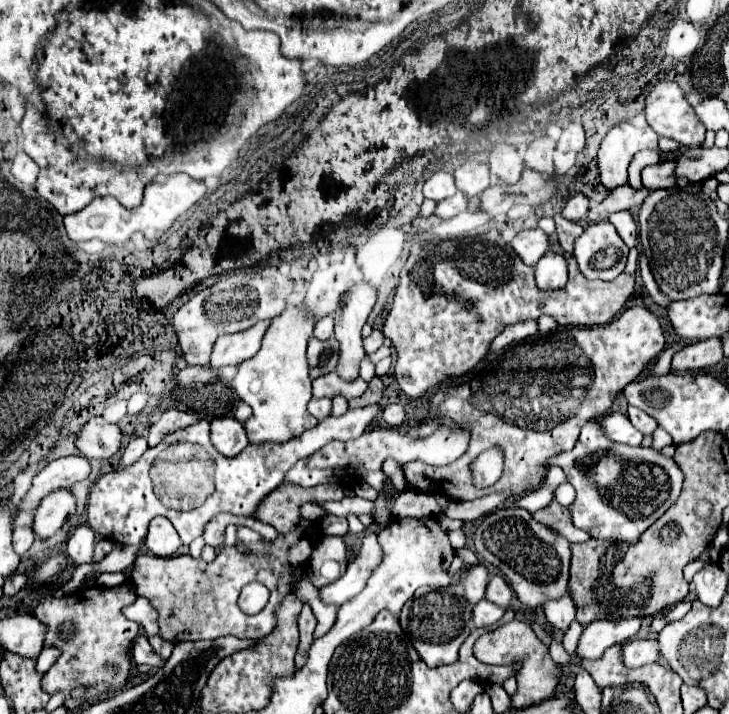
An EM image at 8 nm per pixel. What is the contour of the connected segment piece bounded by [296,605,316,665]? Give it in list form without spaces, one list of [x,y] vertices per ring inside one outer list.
[[[308,605],[302,607],[298,615],[298,631],[300,631],[300,645],[298,645],[298,655],[296,655],[296,665],[304,663],[304,649],[308,649],[310,641],[314,639],[314,627],[316,627],[316,617],[312,615],[312,609]]]

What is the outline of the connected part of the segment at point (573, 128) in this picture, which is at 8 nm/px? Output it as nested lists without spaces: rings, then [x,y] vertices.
[[[574,121],[562,131],[558,149],[560,151],[580,151],[582,147],[584,147],[584,129],[582,129],[582,123]]]

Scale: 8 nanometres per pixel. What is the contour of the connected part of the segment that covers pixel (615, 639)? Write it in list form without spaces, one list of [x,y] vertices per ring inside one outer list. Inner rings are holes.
[[[628,617],[618,621],[592,621],[584,629],[576,653],[586,659],[598,659],[608,647],[632,639],[640,631],[640,625],[640,617]]]

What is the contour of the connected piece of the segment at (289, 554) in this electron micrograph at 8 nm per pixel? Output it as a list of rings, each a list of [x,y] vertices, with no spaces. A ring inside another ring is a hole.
[[[302,519],[292,533],[284,533],[276,537],[276,541],[264,541],[256,531],[248,527],[238,527],[238,539],[244,551],[238,547],[224,547],[210,563],[204,563],[200,557],[194,559],[189,554],[156,557],[144,553],[136,557],[130,581],[136,585],[136,595],[146,597],[158,611],[158,635],[164,641],[178,645],[184,641],[216,639],[220,635],[260,639],[276,627],[276,609],[280,607],[280,601],[284,601],[284,597],[290,593],[276,591],[278,581],[288,565],[290,569],[298,569],[310,561],[314,545],[320,539],[320,531],[316,531],[314,521]],[[252,581],[260,581],[270,589],[270,601],[260,613],[246,615],[238,607],[238,595],[242,587]]]

